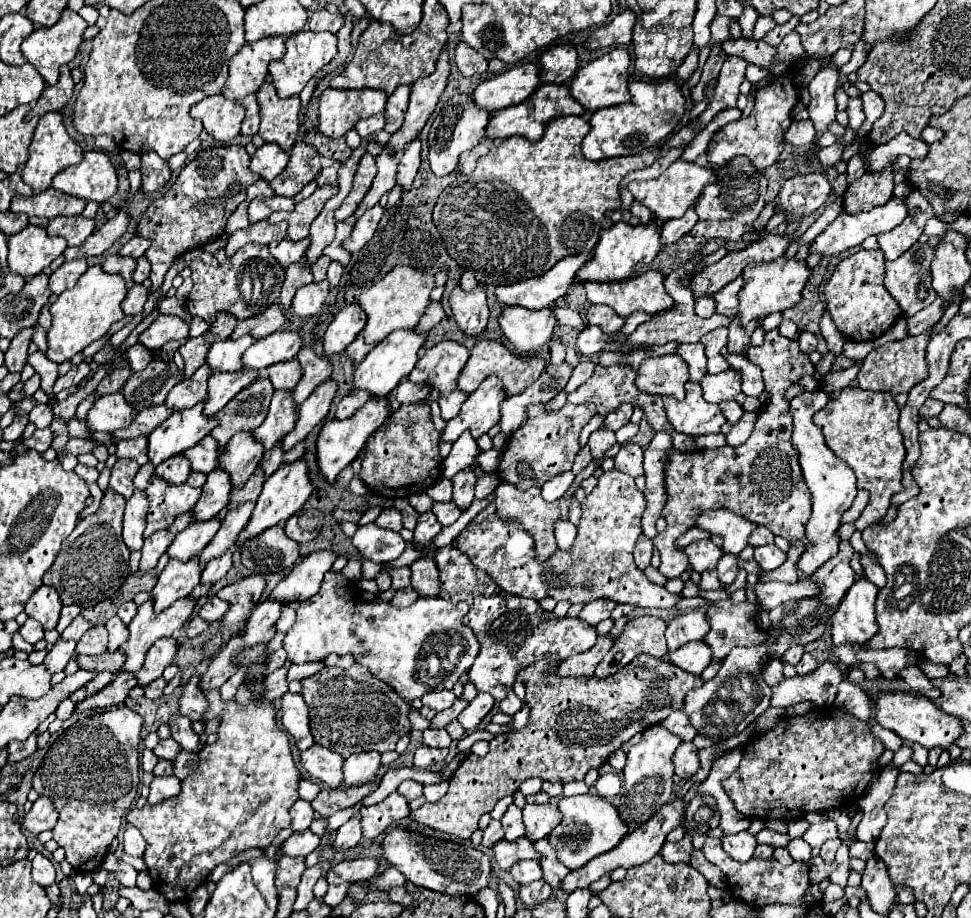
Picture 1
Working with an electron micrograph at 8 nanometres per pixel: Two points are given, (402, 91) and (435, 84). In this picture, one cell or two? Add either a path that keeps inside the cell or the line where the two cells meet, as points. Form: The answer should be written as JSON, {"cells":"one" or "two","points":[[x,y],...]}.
{"cells":"two","points":[[391,135],[393,135],[402,126],[402,123],[404,122],[406,107],[408,107],[409,105],[411,85]]}

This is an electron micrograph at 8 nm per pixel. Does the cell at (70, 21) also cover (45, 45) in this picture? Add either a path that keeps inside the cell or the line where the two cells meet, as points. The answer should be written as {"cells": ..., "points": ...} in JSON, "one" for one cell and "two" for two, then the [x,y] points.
{"cells":"one","points":[[53,37]]}

